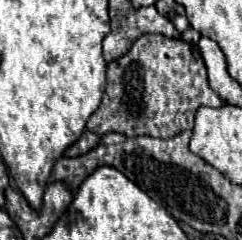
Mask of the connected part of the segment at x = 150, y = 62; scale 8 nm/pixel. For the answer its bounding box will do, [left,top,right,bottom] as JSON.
[87,34,225,138]

